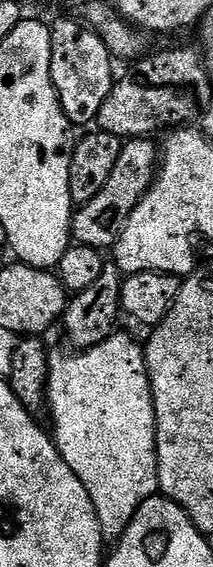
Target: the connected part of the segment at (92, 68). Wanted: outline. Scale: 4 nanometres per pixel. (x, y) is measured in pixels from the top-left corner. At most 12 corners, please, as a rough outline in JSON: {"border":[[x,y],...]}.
{"border":[[79,18],[51,24],[50,77],[69,124],[96,123],[112,54]]}

